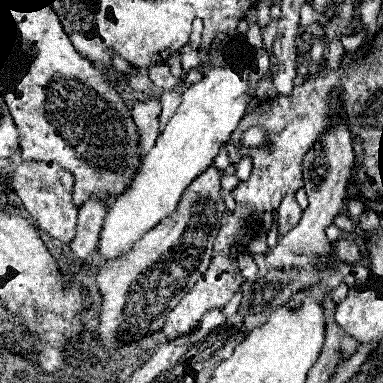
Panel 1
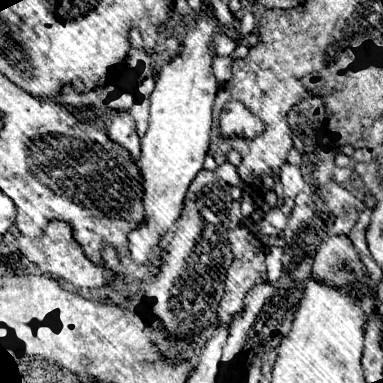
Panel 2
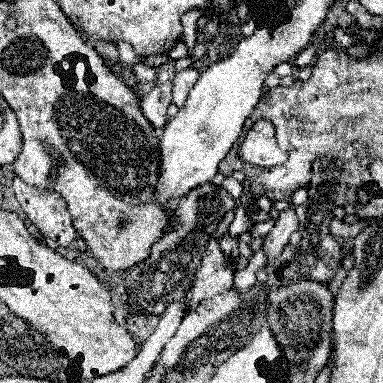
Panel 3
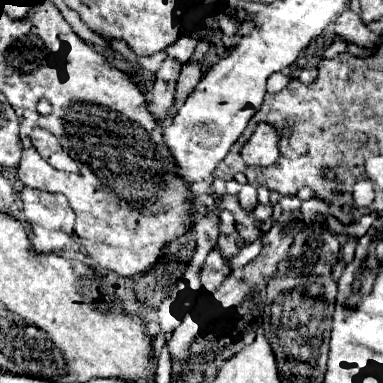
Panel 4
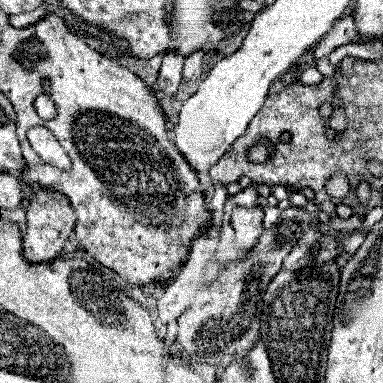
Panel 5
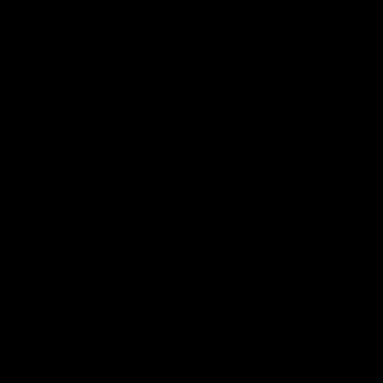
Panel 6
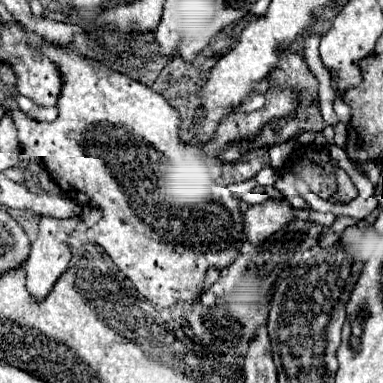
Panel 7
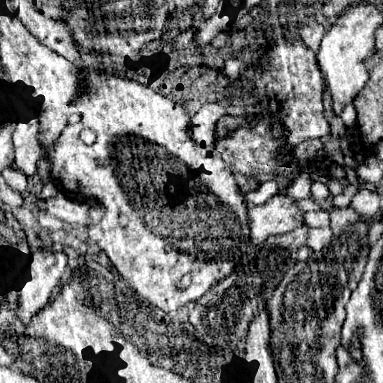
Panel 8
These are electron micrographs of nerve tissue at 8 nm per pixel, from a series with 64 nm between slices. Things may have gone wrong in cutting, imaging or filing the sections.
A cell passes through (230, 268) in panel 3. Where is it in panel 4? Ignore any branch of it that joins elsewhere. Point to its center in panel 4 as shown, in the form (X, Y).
(215, 271)

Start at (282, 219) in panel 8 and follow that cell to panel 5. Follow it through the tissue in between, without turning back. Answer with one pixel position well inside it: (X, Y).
(249, 226)

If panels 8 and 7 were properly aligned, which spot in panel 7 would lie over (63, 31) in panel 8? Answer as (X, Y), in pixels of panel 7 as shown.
(62, 31)

